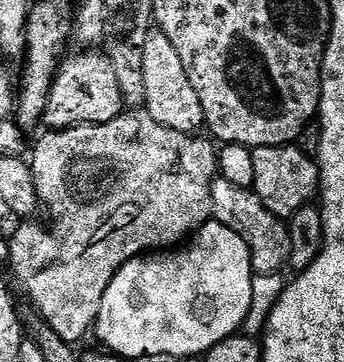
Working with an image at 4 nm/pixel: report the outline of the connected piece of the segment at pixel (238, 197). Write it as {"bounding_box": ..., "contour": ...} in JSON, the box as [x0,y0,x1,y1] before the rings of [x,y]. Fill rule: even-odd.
{"bounding_box":[211,177,291,276],"contour":[[[222,177],[216,178],[211,185],[211,214],[214,222],[233,229],[249,245],[251,254],[251,269],[256,276],[275,275],[282,267],[288,266],[291,258],[291,242],[287,232],[287,223],[279,219],[255,195],[250,187],[238,187],[225,181]]]}

